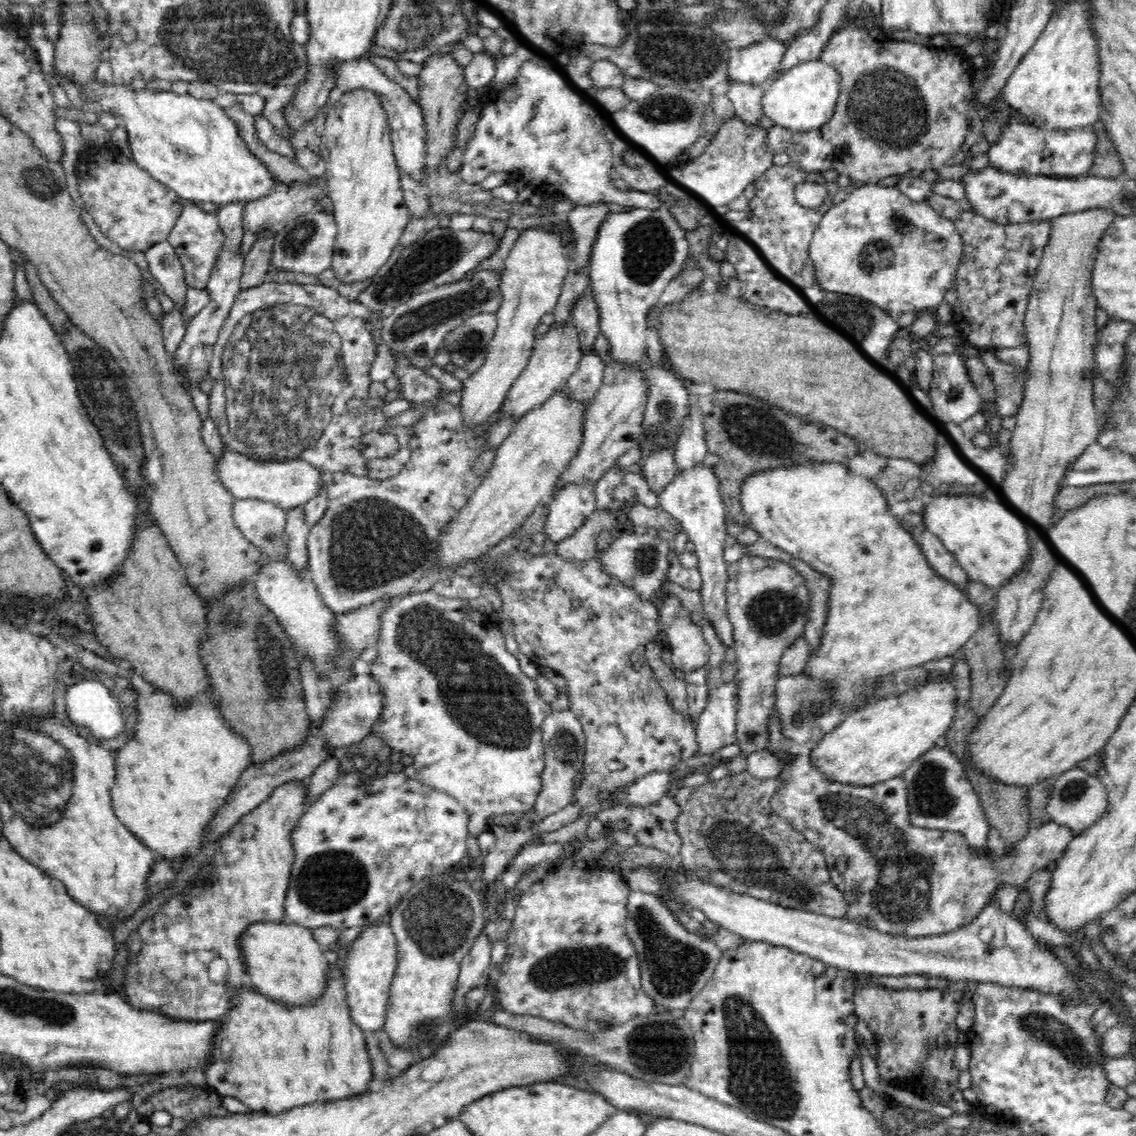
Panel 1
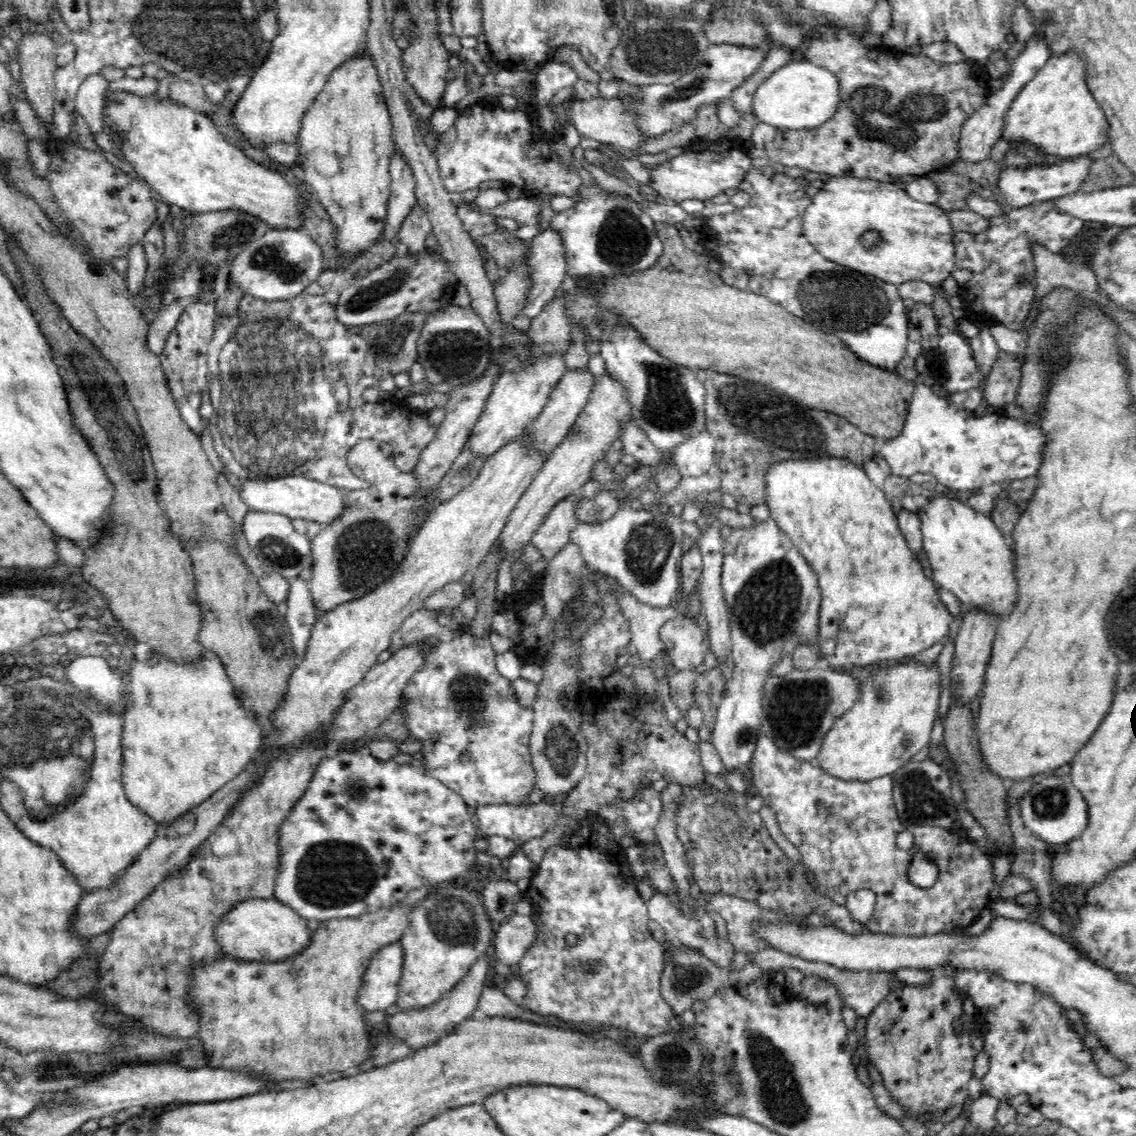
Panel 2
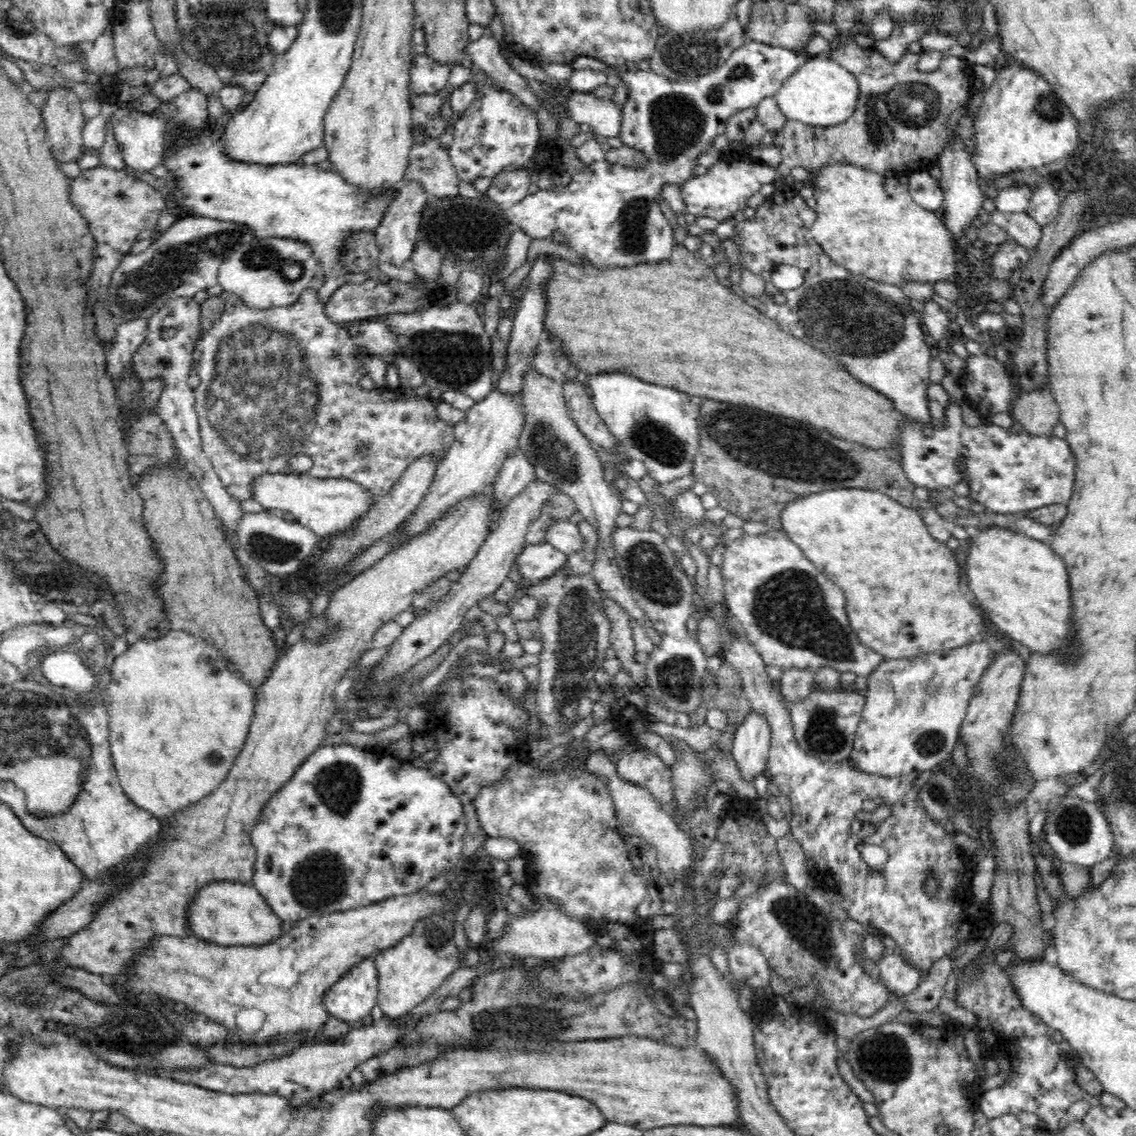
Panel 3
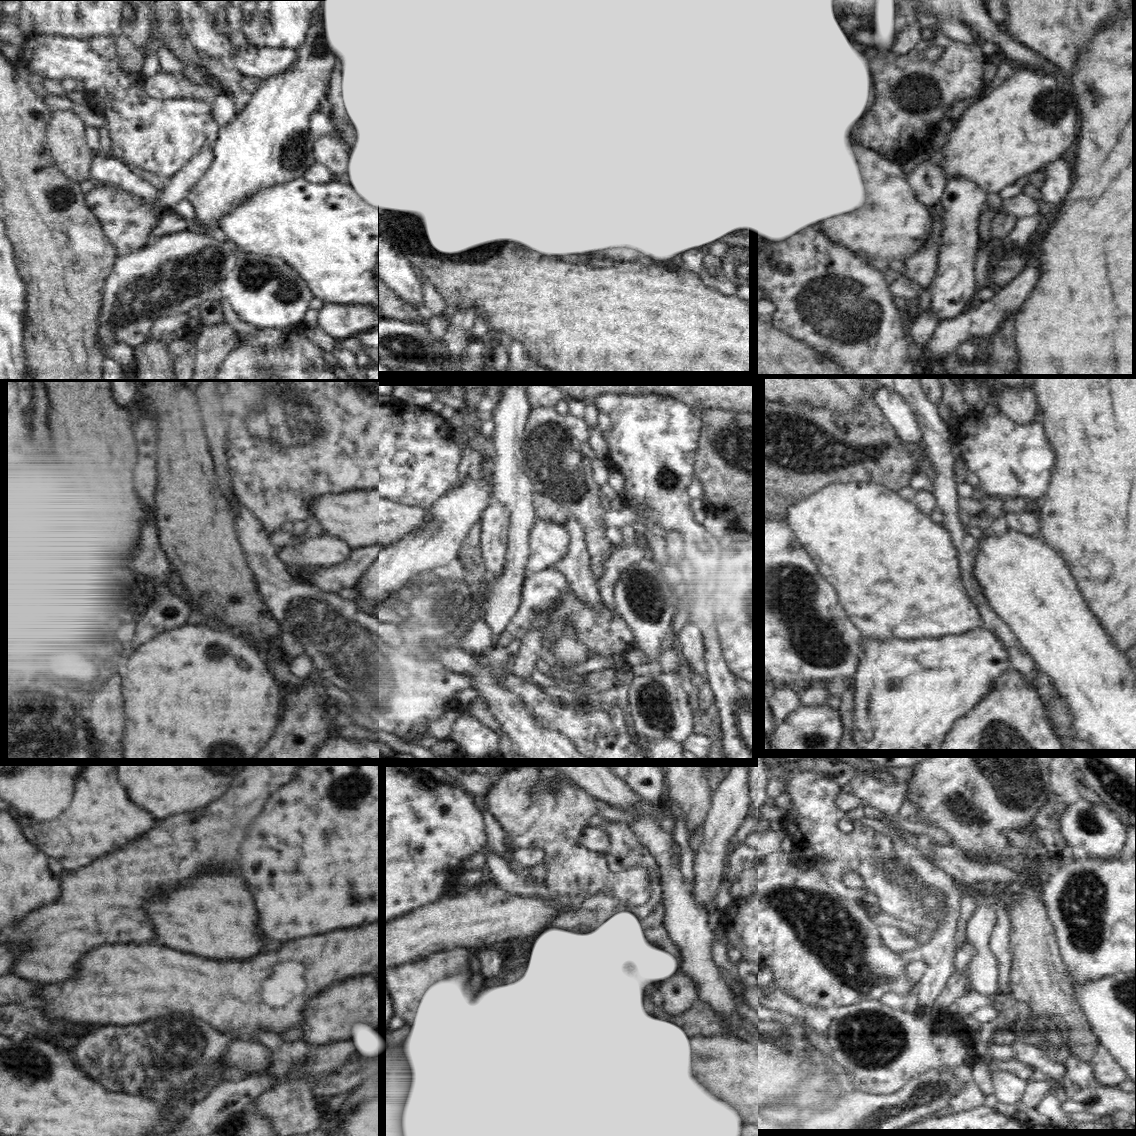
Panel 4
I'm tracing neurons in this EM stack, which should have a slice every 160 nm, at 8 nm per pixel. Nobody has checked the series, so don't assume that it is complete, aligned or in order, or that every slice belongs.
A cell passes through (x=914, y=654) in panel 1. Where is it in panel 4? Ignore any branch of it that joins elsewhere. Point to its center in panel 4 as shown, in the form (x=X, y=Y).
(x=898, y=575)

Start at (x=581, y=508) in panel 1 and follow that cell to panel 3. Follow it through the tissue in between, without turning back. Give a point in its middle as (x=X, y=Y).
(x=539, y=562)

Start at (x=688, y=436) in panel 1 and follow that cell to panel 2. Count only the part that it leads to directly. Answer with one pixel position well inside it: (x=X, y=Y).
(x=695, y=458)

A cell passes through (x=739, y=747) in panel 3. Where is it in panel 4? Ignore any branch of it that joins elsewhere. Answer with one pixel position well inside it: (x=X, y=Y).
(x=732, y=800)

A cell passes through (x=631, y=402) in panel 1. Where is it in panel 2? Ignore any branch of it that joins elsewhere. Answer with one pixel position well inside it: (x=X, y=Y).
(x=567, y=468)

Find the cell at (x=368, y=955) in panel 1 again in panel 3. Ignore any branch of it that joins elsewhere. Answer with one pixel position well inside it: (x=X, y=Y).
(x=354, y=995)

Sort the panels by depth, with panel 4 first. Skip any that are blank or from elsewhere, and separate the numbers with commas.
4, 3, 2, 1

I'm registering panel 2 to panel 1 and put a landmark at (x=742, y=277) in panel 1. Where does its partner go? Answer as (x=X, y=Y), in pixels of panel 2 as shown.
(x=721, y=271)

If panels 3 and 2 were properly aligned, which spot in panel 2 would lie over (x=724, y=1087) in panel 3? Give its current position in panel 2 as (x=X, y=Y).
(x=725, y=1084)

